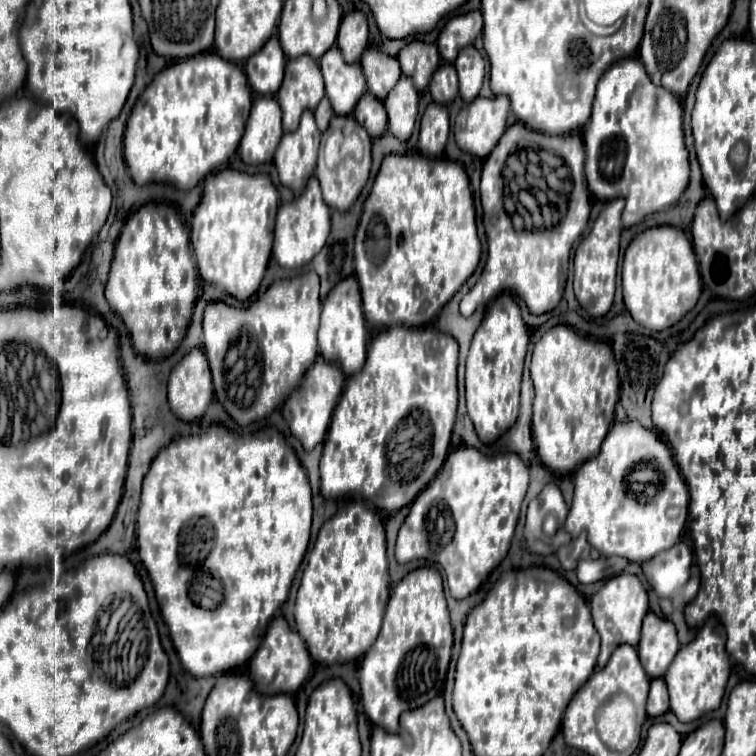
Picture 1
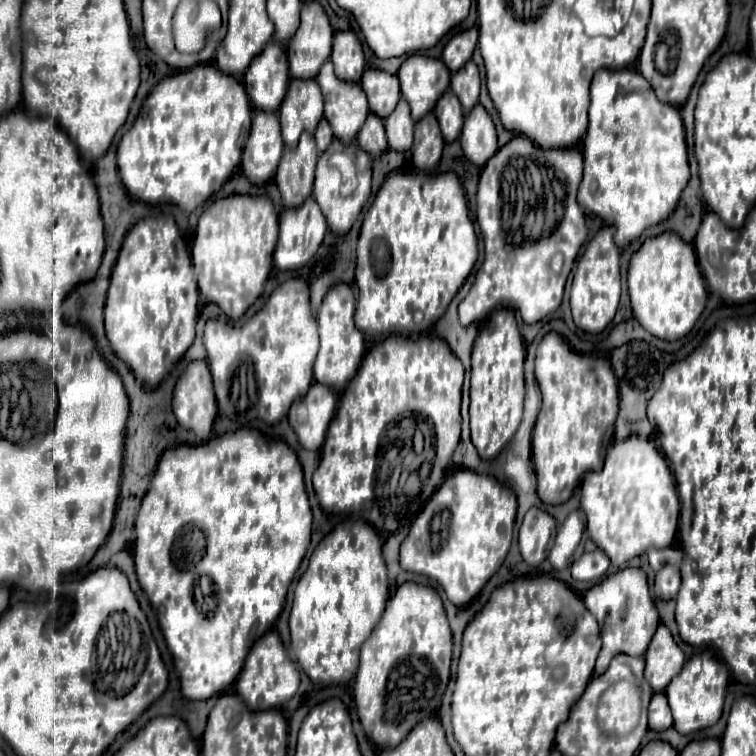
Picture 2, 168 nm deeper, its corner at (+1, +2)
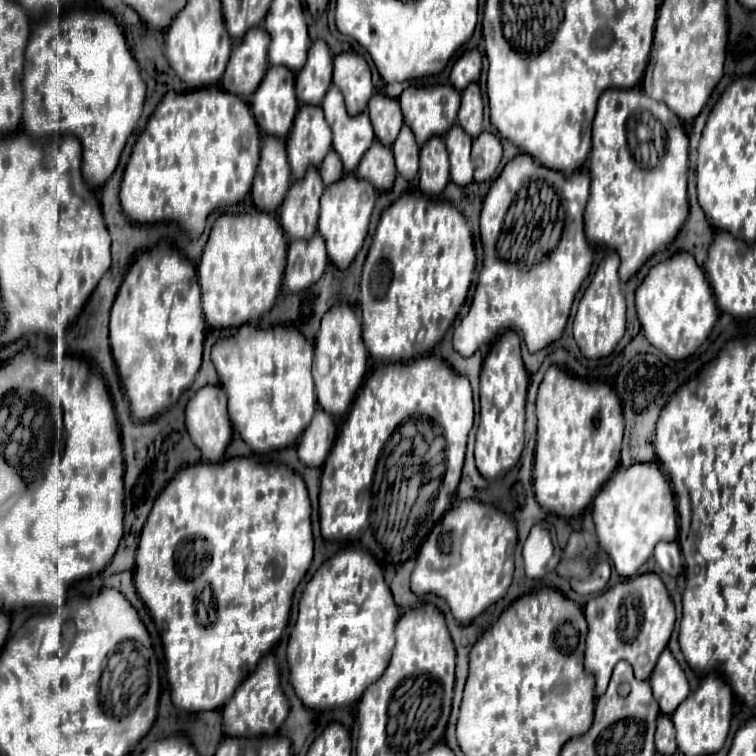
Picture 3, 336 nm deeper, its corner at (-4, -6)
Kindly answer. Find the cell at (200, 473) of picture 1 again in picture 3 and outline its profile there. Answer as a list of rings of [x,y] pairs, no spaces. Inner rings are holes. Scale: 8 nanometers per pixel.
[[[233,457],[223,463],[205,463],[199,461],[195,465],[183,467],[171,481],[169,485],[161,491],[161,497],[153,503],[153,509],[147,517],[145,529],[141,533],[139,549],[137,549],[137,563],[135,563],[135,587],[139,597],[145,601],[149,607],[153,621],[157,629],[161,631],[163,647],[165,647],[165,661],[167,661],[167,679],[171,685],[171,701],[175,707],[185,709],[185,711],[211,711],[211,709],[221,709],[229,697],[233,697],[235,689],[239,683],[257,667],[259,659],[277,645],[281,639],[289,611],[291,611],[291,597],[303,575],[307,573],[309,565],[313,561],[313,533],[311,533],[311,503],[307,495],[305,481],[299,473],[289,469],[287,465],[273,465],[273,463],[257,463],[251,457]],[[205,587],[209,587],[213,593],[213,603],[215,603],[215,621],[213,615],[205,615]]]

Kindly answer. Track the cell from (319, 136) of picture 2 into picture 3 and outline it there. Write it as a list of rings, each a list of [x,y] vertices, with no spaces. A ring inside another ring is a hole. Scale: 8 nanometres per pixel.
[[[329,149],[329,153],[325,155],[325,159],[319,167],[319,173],[321,173],[321,179],[325,181],[325,185],[329,185],[329,181],[337,181],[337,177],[341,177],[343,165],[341,165],[339,155],[333,149]]]

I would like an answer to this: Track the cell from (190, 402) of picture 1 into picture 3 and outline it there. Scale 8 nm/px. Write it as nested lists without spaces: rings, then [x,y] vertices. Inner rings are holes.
[[[203,385],[185,407],[185,425],[191,441],[199,447],[203,459],[209,463],[221,461],[227,443],[231,441],[231,421],[227,415],[227,397],[221,385]]]

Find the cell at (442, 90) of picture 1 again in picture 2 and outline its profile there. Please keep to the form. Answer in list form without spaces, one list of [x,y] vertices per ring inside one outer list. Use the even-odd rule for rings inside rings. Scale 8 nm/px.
[[[446,91],[442,95],[442,99],[438,101],[434,115],[440,123],[442,135],[446,143],[454,143],[460,137],[460,129],[464,125],[464,115],[462,115],[462,105],[458,101],[458,97],[452,91]]]

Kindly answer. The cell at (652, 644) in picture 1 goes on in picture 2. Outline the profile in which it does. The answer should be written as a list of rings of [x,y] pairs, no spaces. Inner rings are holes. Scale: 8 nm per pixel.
[[[660,625],[656,629],[656,633],[650,641],[650,647],[644,655],[644,661],[646,661],[644,679],[648,681],[648,685],[652,687],[654,693],[664,693],[664,689],[672,681],[672,677],[676,677],[676,673],[680,673],[680,669],[684,667],[684,661],[686,661],[682,649],[674,643],[666,625]]]

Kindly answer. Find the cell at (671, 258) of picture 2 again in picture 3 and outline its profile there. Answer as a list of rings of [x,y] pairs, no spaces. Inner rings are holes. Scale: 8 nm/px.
[[[685,251],[675,253],[651,267],[635,291],[635,305],[647,341],[675,361],[685,359],[697,351],[697,347],[709,337],[719,315],[705,273],[693,255]]]

